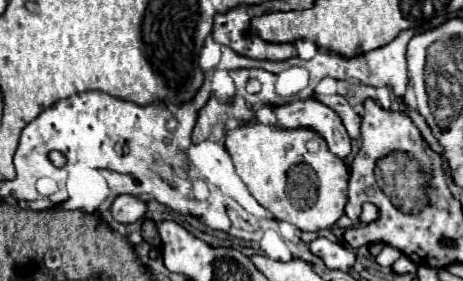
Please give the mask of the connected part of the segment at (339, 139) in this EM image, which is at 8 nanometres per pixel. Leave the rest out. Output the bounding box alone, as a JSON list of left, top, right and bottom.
[272,97,350,159]

